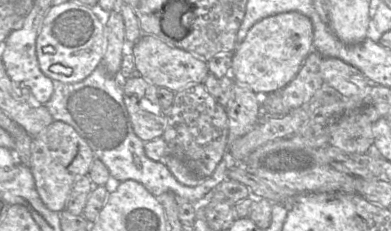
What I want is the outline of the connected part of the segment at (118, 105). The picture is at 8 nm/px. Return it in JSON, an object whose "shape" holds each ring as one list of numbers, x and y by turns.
{"shape":[[102,64,84,80,77,83,62,83,53,81,54,91,50,99,44,105,53,117,54,121,62,121,72,126,76,132,85,140,90,147,94,157,102,161,108,168,110,175,120,182,133,180,143,185,149,193,158,197,165,192,172,192,176,196,177,205,182,202,194,203,203,198,206,194,217,187,221,182,227,179,227,170,233,167,236,163,228,151,225,152,223,159,217,165,214,172,206,177,199,185,189,187,182,185,172,175,167,166,158,161,155,162,149,159,144,152,144,143,135,135,127,110,123,101,122,86,126,80,118,72,115,76,109,75]]}

